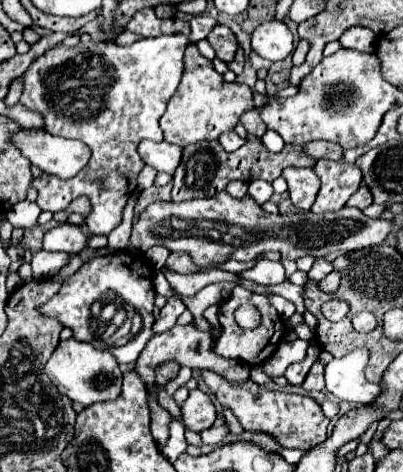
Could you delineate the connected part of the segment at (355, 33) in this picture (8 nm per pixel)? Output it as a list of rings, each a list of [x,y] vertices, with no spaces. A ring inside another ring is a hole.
[[[352,27],[350,31],[346,31],[346,35],[342,35],[340,45],[346,49],[362,51],[362,53],[374,53],[376,41],[378,41],[378,35],[374,35],[374,31],[364,27]]]

